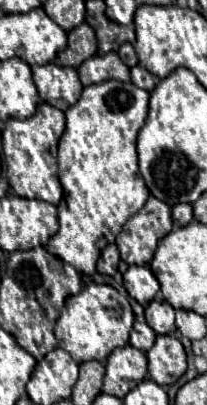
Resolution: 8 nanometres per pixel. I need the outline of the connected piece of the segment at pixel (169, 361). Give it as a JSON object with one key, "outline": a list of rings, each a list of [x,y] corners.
{"outline":[[[157,336],[153,348],[147,352],[149,378],[159,386],[171,386],[187,370],[187,356],[183,344],[173,336]]]}

